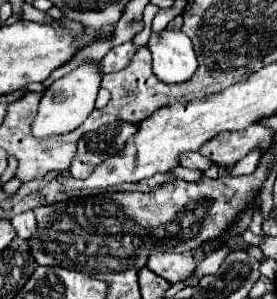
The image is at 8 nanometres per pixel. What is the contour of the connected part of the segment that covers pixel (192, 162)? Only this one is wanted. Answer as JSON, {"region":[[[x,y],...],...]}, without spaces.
{"region":[[[182,153],[178,157],[178,165],[180,167],[188,167],[188,169],[208,169],[210,167],[210,161],[206,161],[206,157],[202,157],[200,153]]]}

